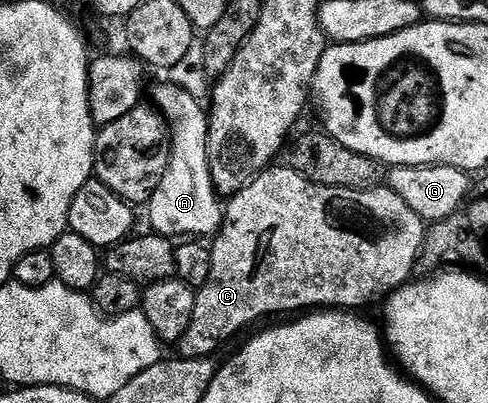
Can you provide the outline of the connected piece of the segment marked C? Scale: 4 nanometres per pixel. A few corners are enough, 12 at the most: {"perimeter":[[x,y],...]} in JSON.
{"perimeter":[[290,165],[230,196],[177,344],[214,356],[266,315],[363,309],[412,278],[424,219],[384,185],[381,247],[315,233]]}

